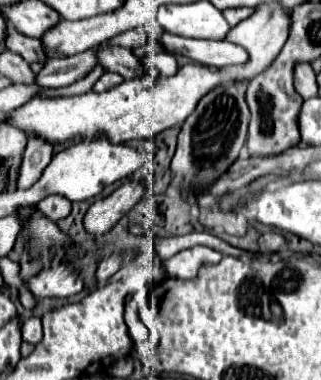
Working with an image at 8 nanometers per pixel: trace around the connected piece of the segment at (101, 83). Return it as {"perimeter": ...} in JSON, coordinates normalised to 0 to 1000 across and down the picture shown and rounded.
{"perimeter":[[[333,187],[333,192],[321,192],[321,197],[308,203],[308,213],[290,224],[290,239],[321,245],[321,239],[333,239],[333,234],[371,224],[371,218],[383,218],[383,203],[364,197],[364,192],[340,192],[340,187]]]}

